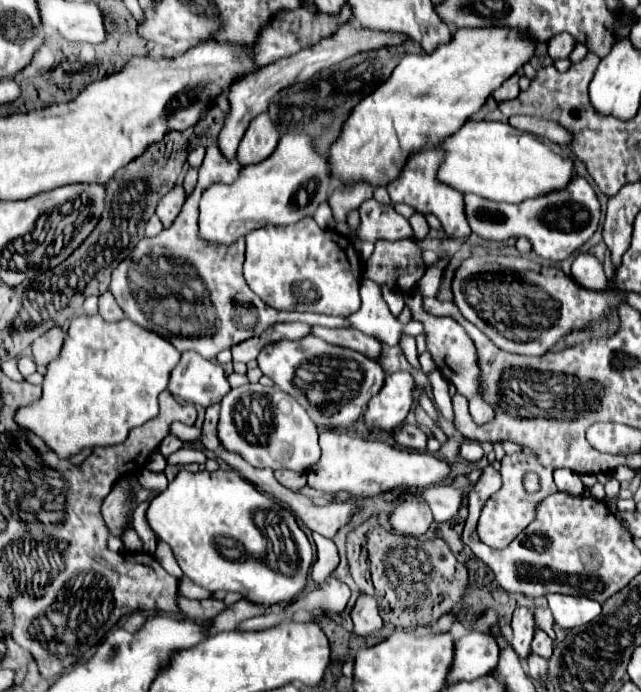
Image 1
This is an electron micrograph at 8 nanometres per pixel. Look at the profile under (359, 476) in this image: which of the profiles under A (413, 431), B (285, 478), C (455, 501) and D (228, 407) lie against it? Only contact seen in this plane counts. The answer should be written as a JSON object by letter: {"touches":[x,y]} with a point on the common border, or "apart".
{"A":{"touches":[411,449]},"B":{"touches":[306,479]},"C":{"touches":[431,485]},"D":{"touches":[317,461]}}

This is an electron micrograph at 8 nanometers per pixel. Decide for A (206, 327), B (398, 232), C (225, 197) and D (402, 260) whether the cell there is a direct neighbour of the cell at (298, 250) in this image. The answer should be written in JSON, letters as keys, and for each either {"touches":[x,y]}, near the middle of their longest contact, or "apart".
{"A":{"touches":[249,286]},"B":{"touches":[344,236]},"C":{"touches":[277,225]},"D":{"touches":[362,269]}}

